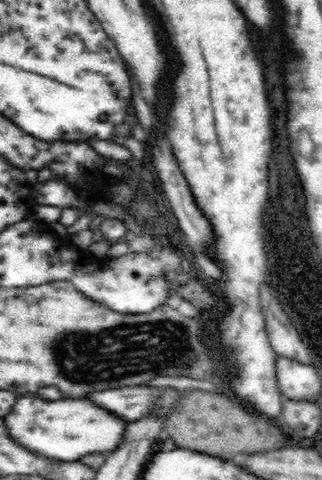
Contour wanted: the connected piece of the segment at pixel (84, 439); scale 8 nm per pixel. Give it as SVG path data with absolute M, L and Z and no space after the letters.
M18 398L12 412L4 418L8 434L14 442L30 452L54 460L80 460L90 452L112 452L120 443L126 422L88 400L56 400Z

